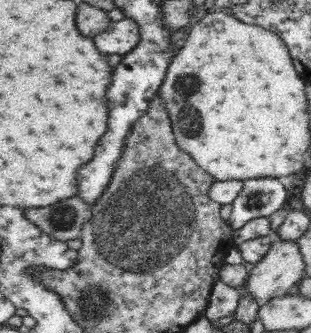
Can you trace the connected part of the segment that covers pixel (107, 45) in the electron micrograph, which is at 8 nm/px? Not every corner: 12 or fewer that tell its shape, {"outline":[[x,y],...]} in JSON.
{"outline":[[112,21],[95,37],[101,53],[124,56],[139,43],[139,24]]}

